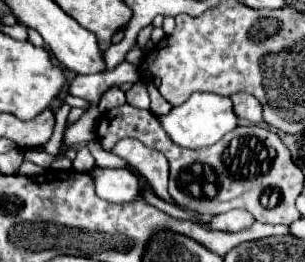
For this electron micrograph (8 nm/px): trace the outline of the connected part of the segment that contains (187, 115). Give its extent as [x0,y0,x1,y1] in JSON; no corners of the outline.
[159,94,237,148]

